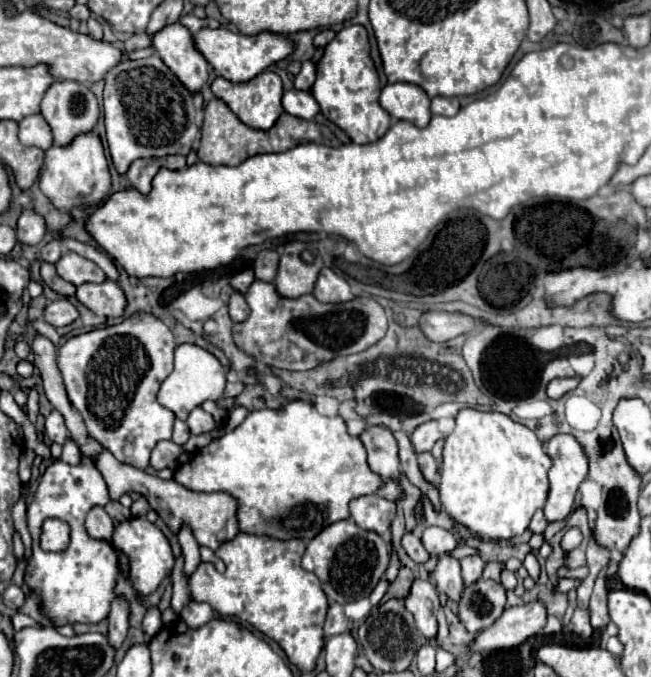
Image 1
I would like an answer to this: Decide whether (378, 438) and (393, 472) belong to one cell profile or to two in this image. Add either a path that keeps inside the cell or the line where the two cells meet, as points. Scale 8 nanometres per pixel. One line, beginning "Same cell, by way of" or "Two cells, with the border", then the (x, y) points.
Same cell, by way of (391, 459)

